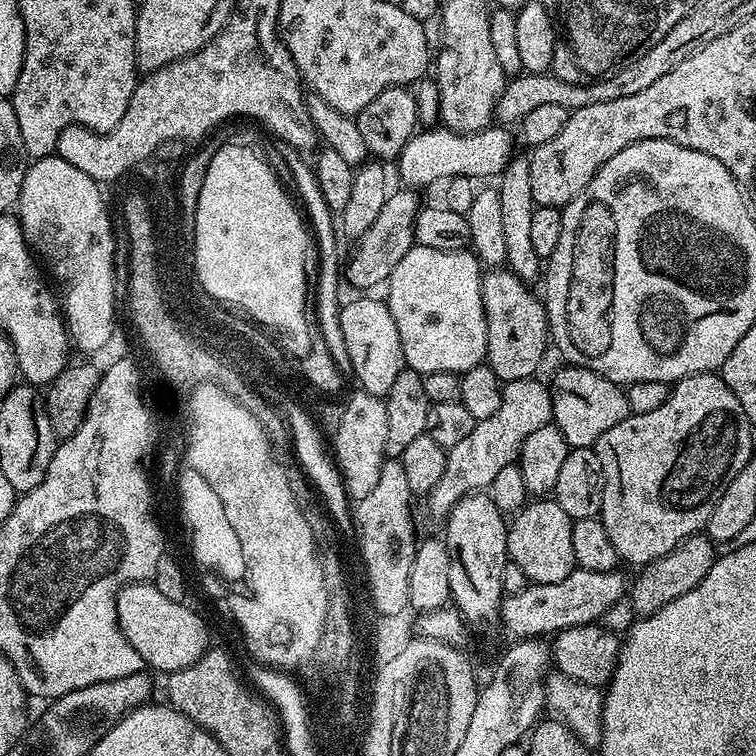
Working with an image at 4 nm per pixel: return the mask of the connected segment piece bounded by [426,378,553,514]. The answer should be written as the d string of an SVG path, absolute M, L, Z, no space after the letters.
M540 378L530 380L510 380L504 384L502 406L498 406L490 418L477 420L474 430L458 442L458 446L448 449L446 474L438 481L438 486L427 497L426 503L436 512L447 514L465 494L487 489L488 483L502 470L502 466L510 466L520 459L520 451L534 430L542 430L542 426L553 423L552 389Z

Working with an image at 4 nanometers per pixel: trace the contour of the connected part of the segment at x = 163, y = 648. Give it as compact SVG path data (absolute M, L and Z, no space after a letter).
M151 582L128 584L117 594L116 617L122 634L126 634L130 646L138 650L149 669L157 668L163 674L180 672L198 662L198 658L202 658L202 654L208 651L208 628L203 618L186 605L158 594Z

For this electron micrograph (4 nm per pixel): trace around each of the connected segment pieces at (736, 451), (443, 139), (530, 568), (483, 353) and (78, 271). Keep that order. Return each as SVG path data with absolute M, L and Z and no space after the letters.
M716 374L687 376L684 380L675 381L666 402L662 402L662 406L658 406L658 410L650 410L650 414L638 414L637 416L629 414L625 420L618 422L618 426L606 430L606 434L598 442L602 474L604 475L604 493L598 519L606 526L606 534L610 534L610 542L614 542L617 557L623 563L625 560L628 564L643 566L662 558L670 550L674 550L674 546L681 544L687 536L697 535L707 525L718 498L722 498L722 490L726 490L726 486L730 486L730 478L734 478L734 474L738 474L738 470L742 470L742 466L746 466L749 460L753 459L752 432L754 432L753 425L748 423L746 414L742 414L742 406L738 402L738 398L734 398L730 386L726 386L723 378Z
M432 126L417 131L398 157L400 176L407 187L420 190L423 184L436 184L454 176L479 177L479 172L499 174L509 164L514 155L512 136L507 127L489 126L481 132L451 132L443 126Z
M536 498L525 503L508 524L508 555L528 575L533 584L562 582L577 567L574 558L573 520L558 506L555 498Z
M413 246L405 254L402 262L394 266L388 275L386 303L394 318L394 326L398 326L398 338L402 342L404 362L412 371L418 373L447 372L465 373L485 363L488 355L486 346L486 314L482 306L482 286L480 277L482 265L471 251L443 252Z
M55 154L33 161L24 175L22 190L17 200L18 219L24 239L41 256L50 262L62 294L60 301L68 326L69 339L84 352L96 352L109 345L112 338L112 301L118 293L114 257L117 241L114 240L112 222L101 194L101 185L88 174Z

